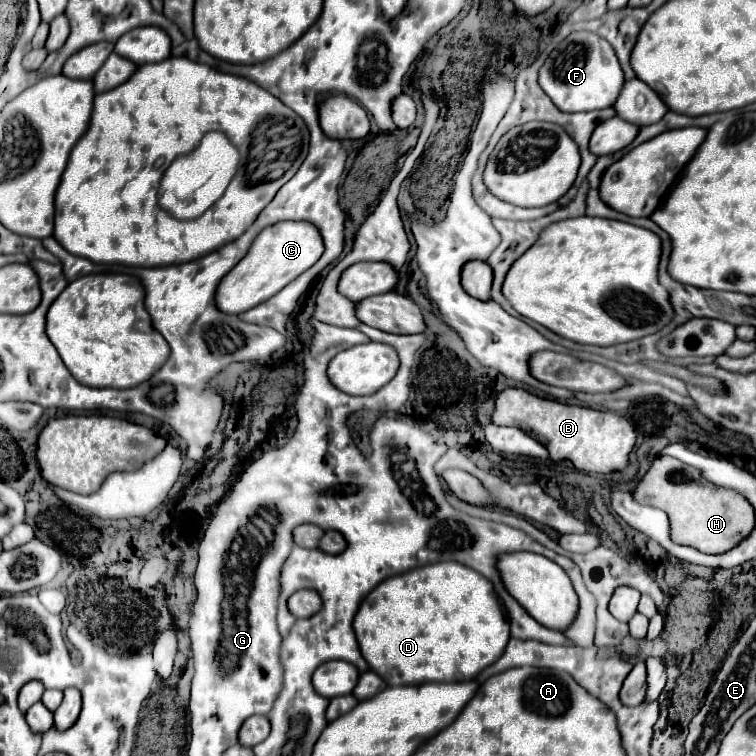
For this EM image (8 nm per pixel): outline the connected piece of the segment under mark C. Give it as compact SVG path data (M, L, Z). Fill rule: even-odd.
M283 221L263 229L249 253L221 279L215 303L227 315L241 315L279 293L287 283L305 273L323 255L323 241L315 225L303 221Z

